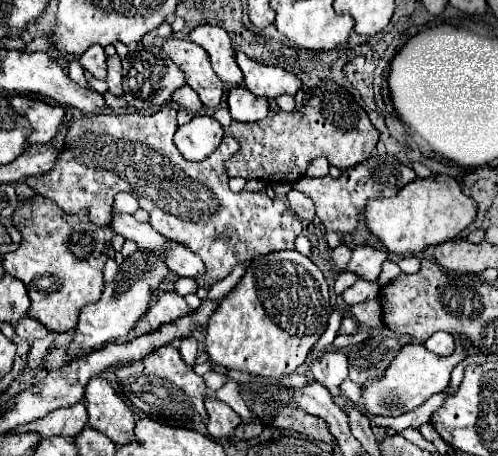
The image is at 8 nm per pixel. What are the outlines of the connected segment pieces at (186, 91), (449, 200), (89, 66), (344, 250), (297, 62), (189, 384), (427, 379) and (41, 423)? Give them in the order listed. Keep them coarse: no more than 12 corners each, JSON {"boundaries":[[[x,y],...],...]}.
{"boundaries":[[[188,86],[172,94],[172,102],[188,112],[202,110],[200,98]],[[450,176],[368,202],[394,254],[456,238],[478,212]],[[92,44],[78,56],[78,62],[104,80],[106,54],[100,44]],[[336,246],[330,256],[340,270],[350,262],[350,248]],[[262,36],[260,62],[306,86],[300,110],[224,128],[230,176],[294,184],[318,156],[344,171],[376,152],[344,46]],[[172,344],[120,366],[124,396],[160,424],[206,418],[204,378]],[[424,344],[402,346],[360,402],[334,398],[364,416],[400,416],[448,386],[466,358]],[[78,402],[44,418],[18,426],[14,432],[36,432],[74,438],[88,422]]]}

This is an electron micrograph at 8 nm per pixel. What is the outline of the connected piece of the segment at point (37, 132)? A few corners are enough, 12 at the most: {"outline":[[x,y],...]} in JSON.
{"outline":[[12,96],[32,124],[30,144],[48,144],[64,118],[60,104]]}

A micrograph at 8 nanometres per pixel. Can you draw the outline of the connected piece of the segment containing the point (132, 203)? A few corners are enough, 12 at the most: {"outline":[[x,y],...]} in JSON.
{"outline":[[120,192],[114,200],[118,212],[134,214],[138,200],[132,194]]}

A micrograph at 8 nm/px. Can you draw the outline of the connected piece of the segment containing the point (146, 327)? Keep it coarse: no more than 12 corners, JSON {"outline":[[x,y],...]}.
{"outline":[[176,292],[158,294],[140,316],[134,336],[190,316],[192,308]]}

